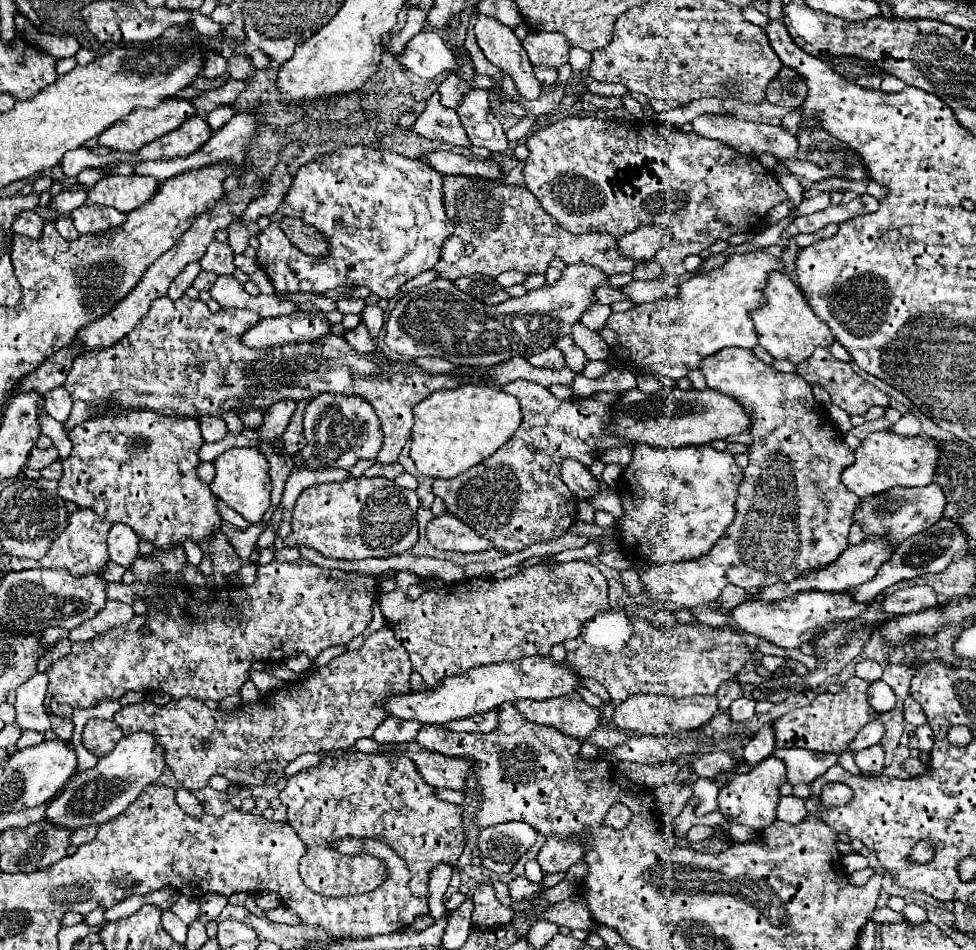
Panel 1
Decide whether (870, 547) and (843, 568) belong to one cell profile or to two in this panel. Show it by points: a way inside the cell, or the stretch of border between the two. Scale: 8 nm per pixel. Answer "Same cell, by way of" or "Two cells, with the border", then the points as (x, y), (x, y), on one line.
Same cell, by way of (854, 559)

